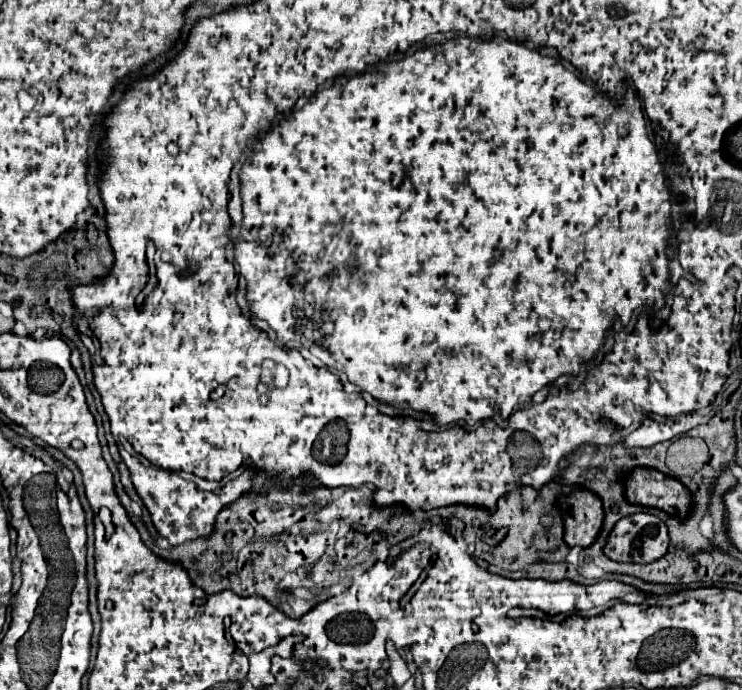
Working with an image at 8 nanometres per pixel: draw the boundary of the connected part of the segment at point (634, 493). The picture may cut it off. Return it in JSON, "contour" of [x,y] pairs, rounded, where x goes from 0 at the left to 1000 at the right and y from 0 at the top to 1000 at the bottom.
{"contour":[[[863,675],[844,687],[838,704],[849,730],[889,736],[900,745],[916,745],[916,751],[927,748],[930,713],[908,690]]]}

